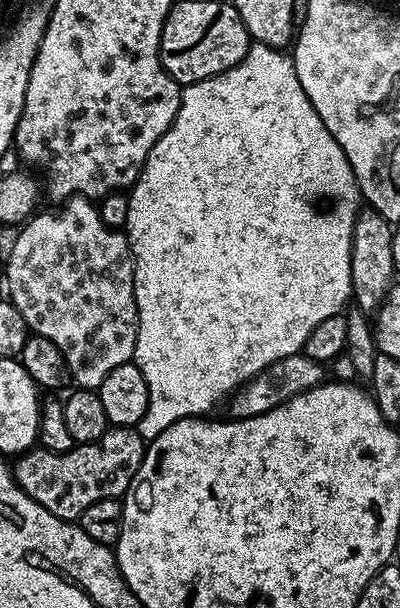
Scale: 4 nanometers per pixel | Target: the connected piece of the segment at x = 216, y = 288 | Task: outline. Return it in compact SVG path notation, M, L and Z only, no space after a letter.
M256 42L250 43L247 54L235 66L223 70L217 76L182 87L181 105L175 114L173 125L163 134L163 138L159 138L159 142L155 142L151 154L147 154L147 162L132 188L128 189L127 195L129 205L127 206L127 222L123 231L129 238L129 249L133 252L133 289L137 303L137 341L133 351L133 360L137 369L143 374L149 391L147 414L143 414L143 418L135 427L137 433L148 442L154 440L159 434L163 434L163 430L167 430L167 426L171 426L183 418L188 416L204 417L216 404L223 403L225 399L228 401L252 376L260 374L271 362L279 362L279 358L287 358L291 354L302 351L311 330L315 330L315 326L319 326L319 322L323 322L323 318L338 315L350 303L353 295L351 290L351 234L362 198L361 193L357 191L357 179L353 177L353 171L339 146L339 142L335 142L335 138L331 138L331 130L327 130L327 126L323 126L323 118L319 118L319 114L315 114L315 106L311 106L311 98L307 98L307 94L299 82L299 74L295 74L292 55L288 51Z

